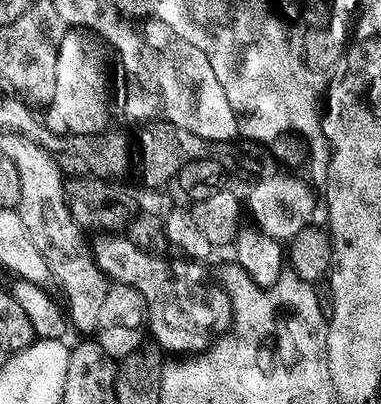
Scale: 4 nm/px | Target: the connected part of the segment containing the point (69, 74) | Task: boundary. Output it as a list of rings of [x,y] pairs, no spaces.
[[[68,30],[68,32],[63,37],[59,37],[58,43],[60,46],[60,53],[58,54],[58,90],[56,91],[56,96],[53,98],[51,107],[56,108],[55,119],[57,121],[66,122],[67,131],[74,135],[98,135],[100,133],[106,133],[109,131],[110,125],[108,125],[108,119],[112,116],[112,96],[108,93],[108,68],[104,65],[104,56],[100,53],[100,48],[91,40],[93,37],[89,35],[87,31],[84,30]]]

